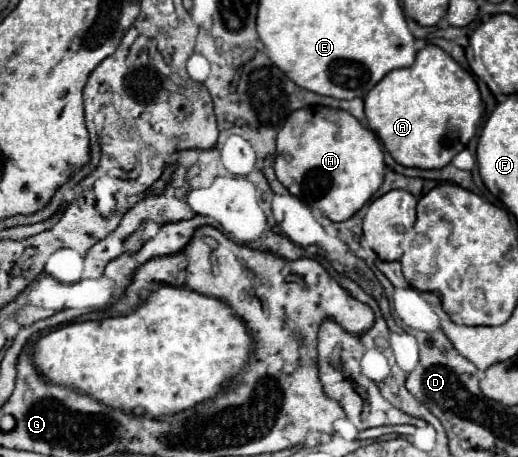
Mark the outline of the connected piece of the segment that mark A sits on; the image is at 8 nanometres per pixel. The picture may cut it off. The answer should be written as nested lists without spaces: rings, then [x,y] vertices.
[[[428,44],[408,68],[388,72],[364,98],[364,112],[390,156],[408,168],[444,168],[466,148],[482,118],[476,80],[450,54]]]

